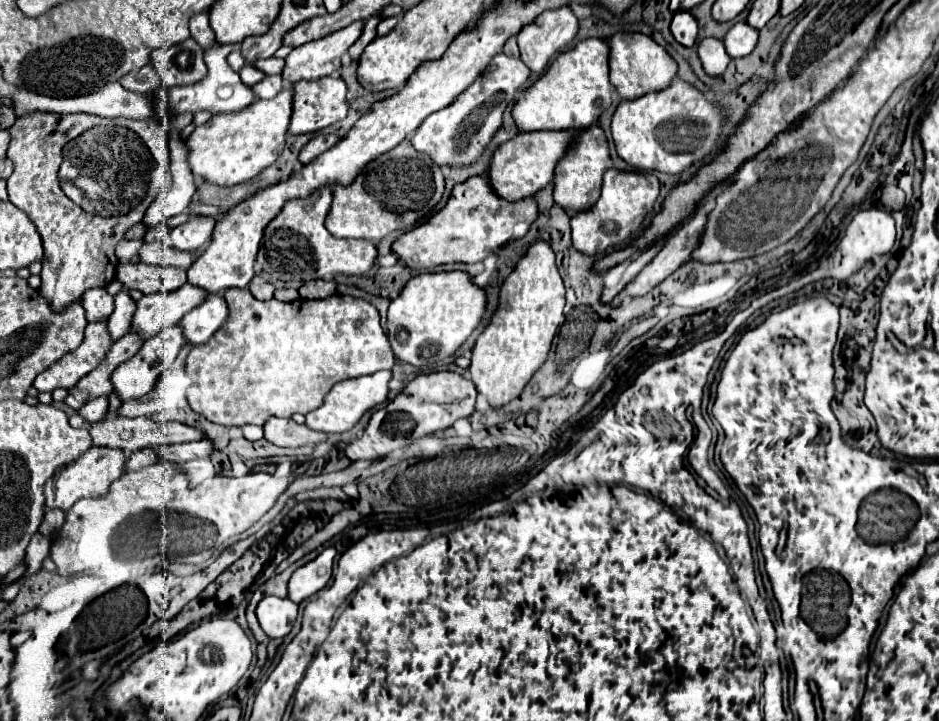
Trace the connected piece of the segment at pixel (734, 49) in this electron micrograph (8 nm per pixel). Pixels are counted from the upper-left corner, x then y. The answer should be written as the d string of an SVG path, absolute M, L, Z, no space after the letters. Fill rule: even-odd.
M746 22L734 24L724 36L724 46L730 58L748 56L758 42L758 30L752 30Z

